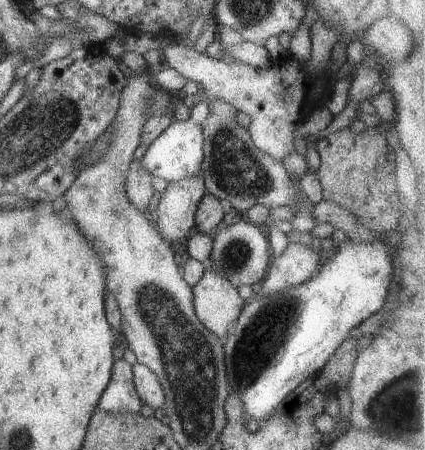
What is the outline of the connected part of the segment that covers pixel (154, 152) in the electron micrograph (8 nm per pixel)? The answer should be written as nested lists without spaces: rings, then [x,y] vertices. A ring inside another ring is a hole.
[[[190,118],[180,121],[172,119],[170,123],[150,142],[139,160],[141,167],[151,177],[162,177],[167,182],[182,178],[200,176],[200,162],[203,156],[203,137],[201,126]]]

